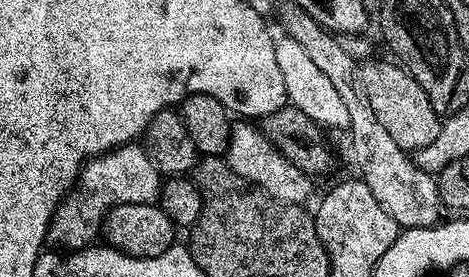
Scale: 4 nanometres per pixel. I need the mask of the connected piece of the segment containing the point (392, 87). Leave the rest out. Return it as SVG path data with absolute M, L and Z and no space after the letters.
M394 60L389 61L363 61L360 66L362 87L368 96L368 104L372 104L372 112L376 112L376 120L384 124L388 136L392 136L392 140L396 140L396 144L400 144L402 150L413 152L436 140L443 119L434 111L424 88L416 84L416 80L405 66Z

